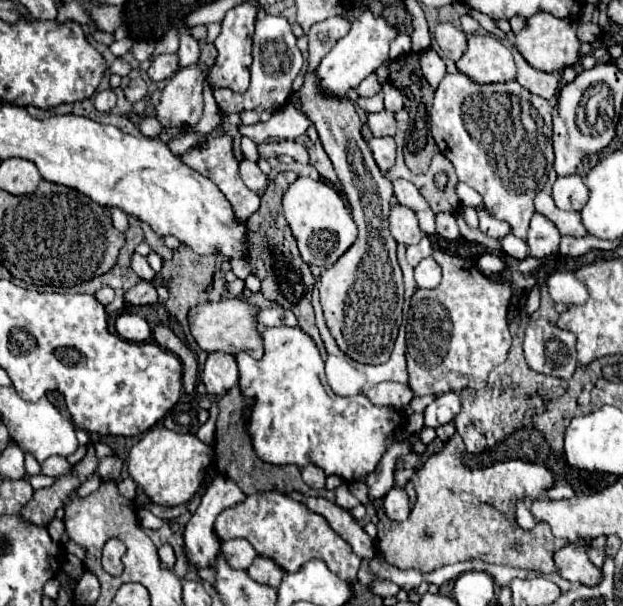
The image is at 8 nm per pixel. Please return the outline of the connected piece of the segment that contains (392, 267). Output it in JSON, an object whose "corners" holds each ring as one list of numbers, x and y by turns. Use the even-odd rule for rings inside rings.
{"corners":[[334,16,324,22,318,22,308,32,310,42,310,68,300,90,302,112,314,122,320,142,334,164,336,176,342,184,342,192,350,204,352,218,358,226,358,238,332,264,326,268,318,280,320,302,326,318,326,326,334,336,338,348,360,364,384,364,394,348,398,328,402,322,402,304,404,304,404,284,402,272,396,260,396,240,388,232,388,214,392,200,392,182,384,178,378,170,372,152,362,138,360,118,348,98,326,98,316,88,316,78,312,76,318,62,324,54,348,34,350,22,344,16]]}

